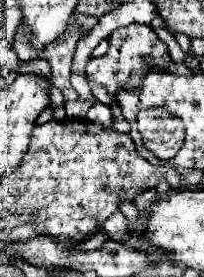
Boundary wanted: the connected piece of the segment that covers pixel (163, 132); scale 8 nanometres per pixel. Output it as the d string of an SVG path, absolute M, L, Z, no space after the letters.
M146 109L138 113L138 131L144 147L162 161L172 159L180 151L185 139L185 128L178 117L162 109Z

